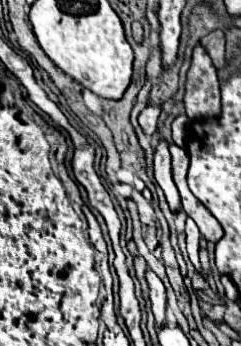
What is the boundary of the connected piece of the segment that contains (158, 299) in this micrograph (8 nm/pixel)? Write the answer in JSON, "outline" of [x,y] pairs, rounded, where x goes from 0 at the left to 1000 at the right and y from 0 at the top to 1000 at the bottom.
{"outline":[[[622,775],[606,780],[606,815],[614,815],[614,832],[622,832],[622,873],[631,873],[631,902],[639,902],[639,919],[647,919],[647,942],[672,942],[680,925],[689,925],[689,913],[680,913],[680,896],[689,896],[680,821],[656,803],[656,792],[631,786]]]}

